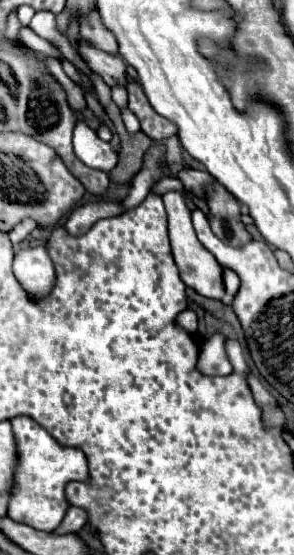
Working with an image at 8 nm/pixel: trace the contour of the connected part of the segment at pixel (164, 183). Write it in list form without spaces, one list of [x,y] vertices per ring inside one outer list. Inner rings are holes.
[[[161,178],[161,180],[151,188],[151,192],[157,194],[157,196],[163,196],[163,194],[169,192],[169,190],[179,190],[179,192],[183,192],[183,184],[181,184],[177,178]]]

